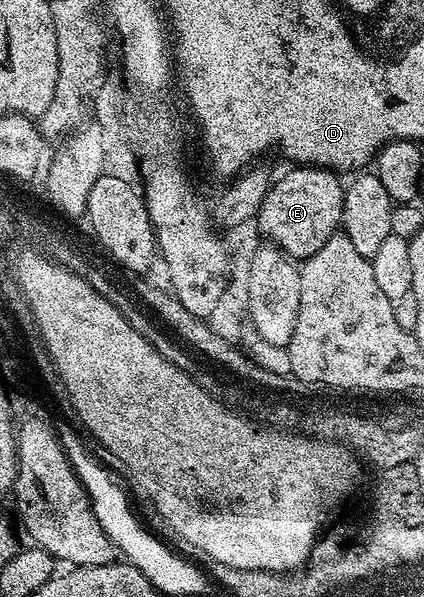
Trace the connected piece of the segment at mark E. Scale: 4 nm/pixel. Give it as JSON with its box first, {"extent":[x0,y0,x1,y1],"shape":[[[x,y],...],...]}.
{"extent":[257,165,344,261],"shape":[[[295,165],[283,176],[276,178],[269,190],[265,201],[259,210],[257,226],[264,235],[264,240],[270,241],[274,246],[279,247],[286,255],[291,256],[296,261],[302,261],[313,257],[329,237],[333,237],[340,230],[343,221],[343,192],[344,184],[339,184],[340,176],[334,171],[329,171],[325,167],[309,167],[306,165]]]}

